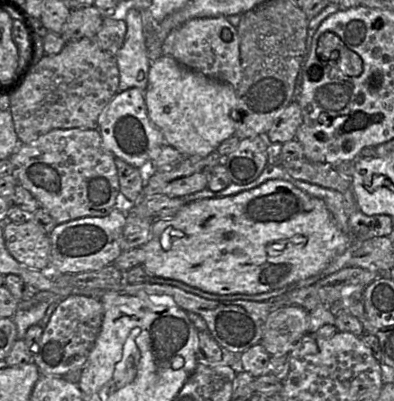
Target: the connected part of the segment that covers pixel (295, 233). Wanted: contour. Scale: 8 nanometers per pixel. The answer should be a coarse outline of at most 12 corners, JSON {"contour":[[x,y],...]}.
{"contour":[[271,179],[184,204],[141,248],[153,277],[254,295],[349,237]]}

